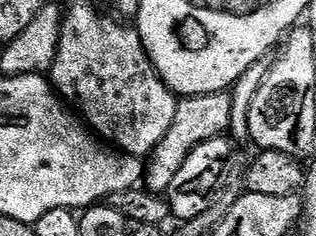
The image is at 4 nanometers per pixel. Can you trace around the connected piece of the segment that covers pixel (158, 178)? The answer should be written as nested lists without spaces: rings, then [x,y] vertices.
[[[229,91],[184,96],[176,106],[176,118],[168,129],[168,134],[160,138],[156,150],[151,152],[144,164],[144,187],[147,192],[159,194],[169,193],[172,181],[176,178],[180,166],[184,166],[184,158],[200,146],[200,142],[208,142],[217,136],[226,136],[230,131],[230,107],[232,98]]]

